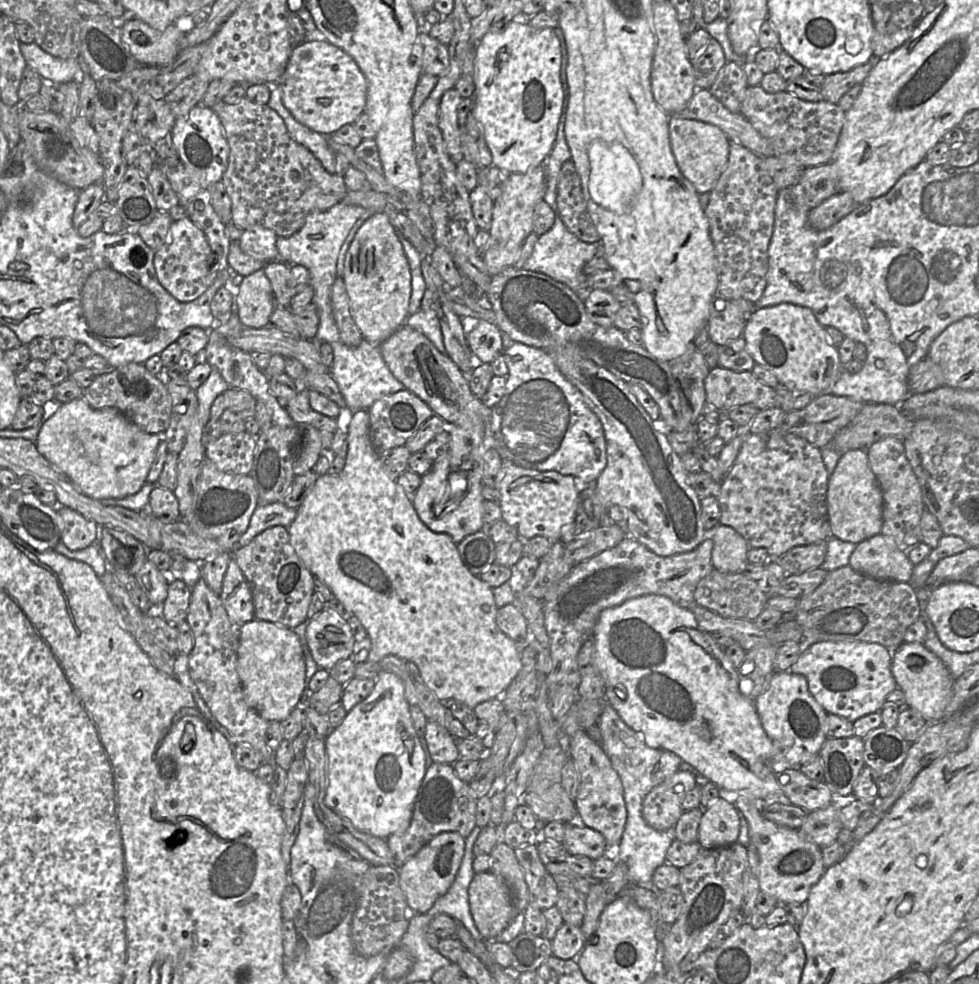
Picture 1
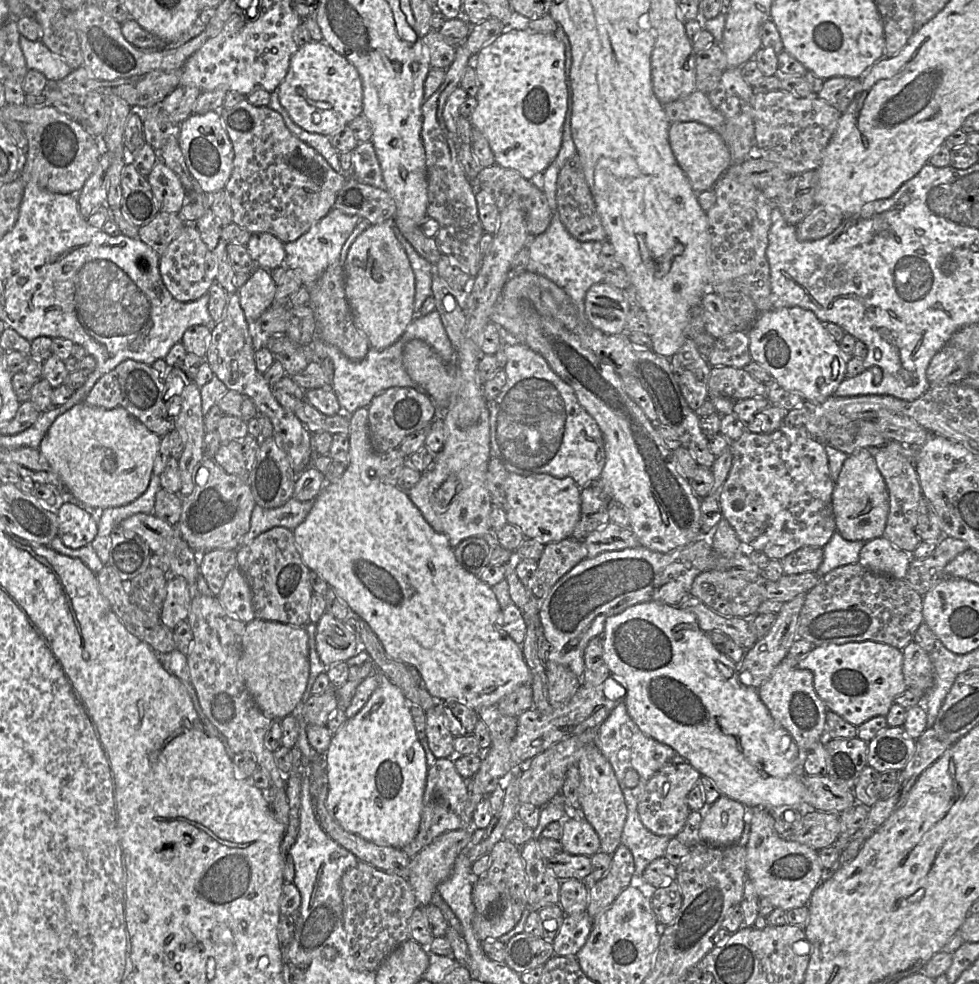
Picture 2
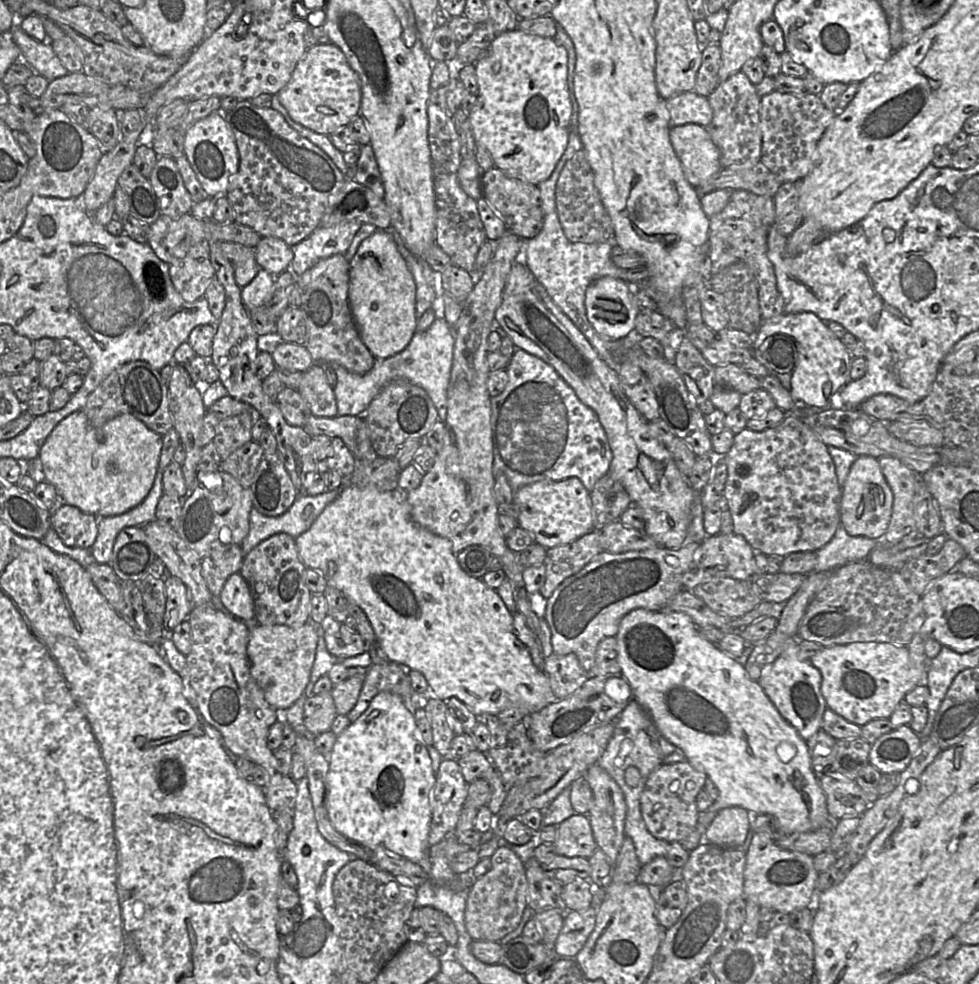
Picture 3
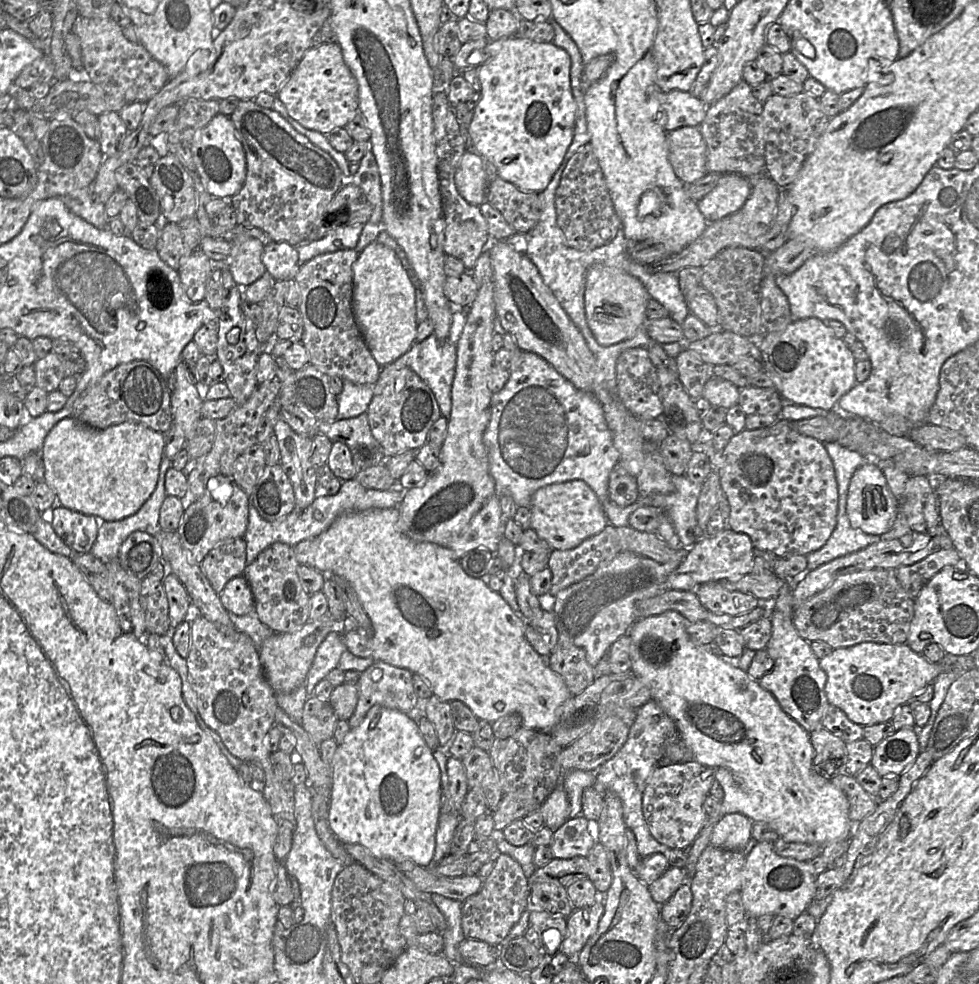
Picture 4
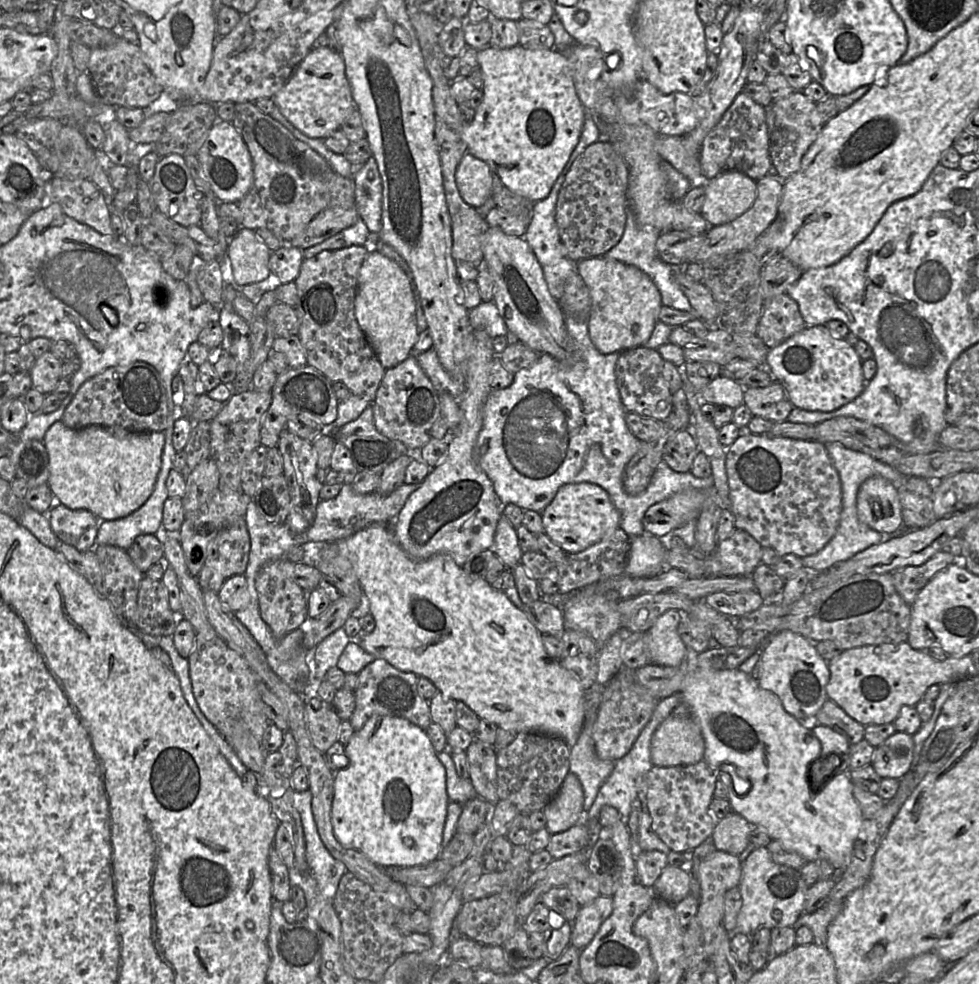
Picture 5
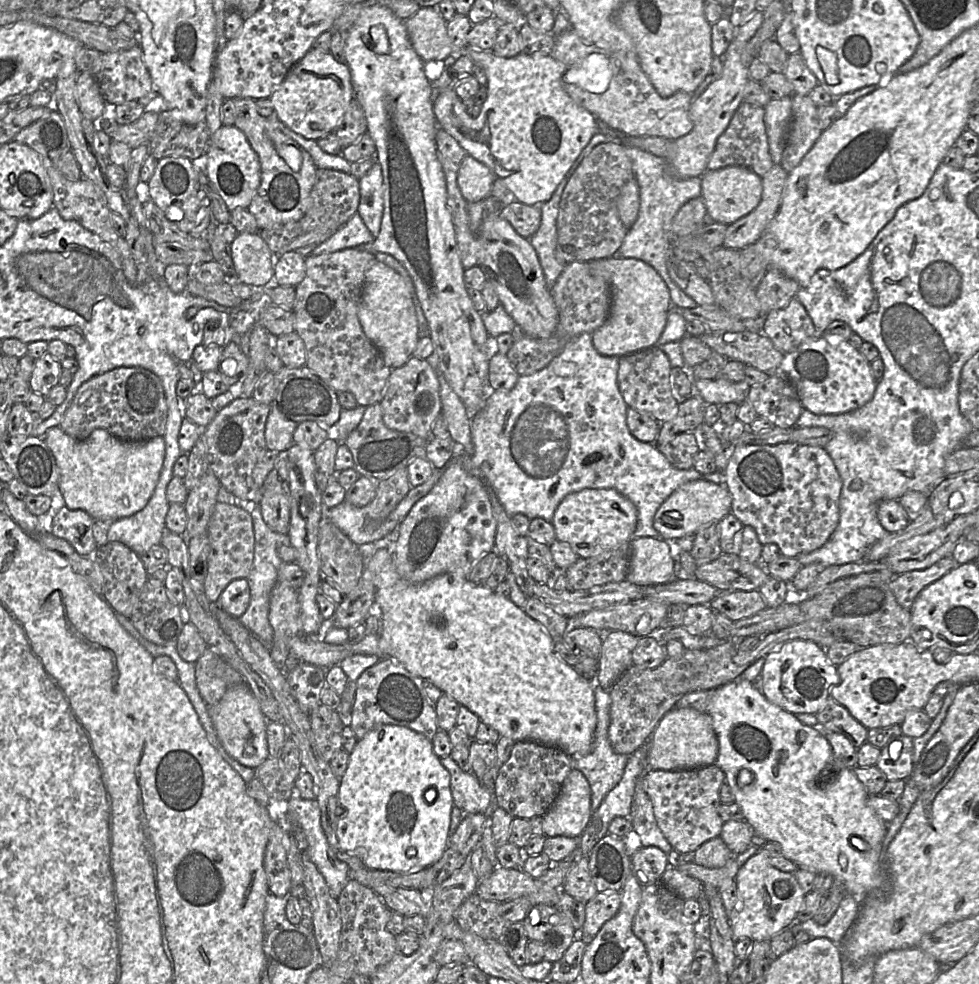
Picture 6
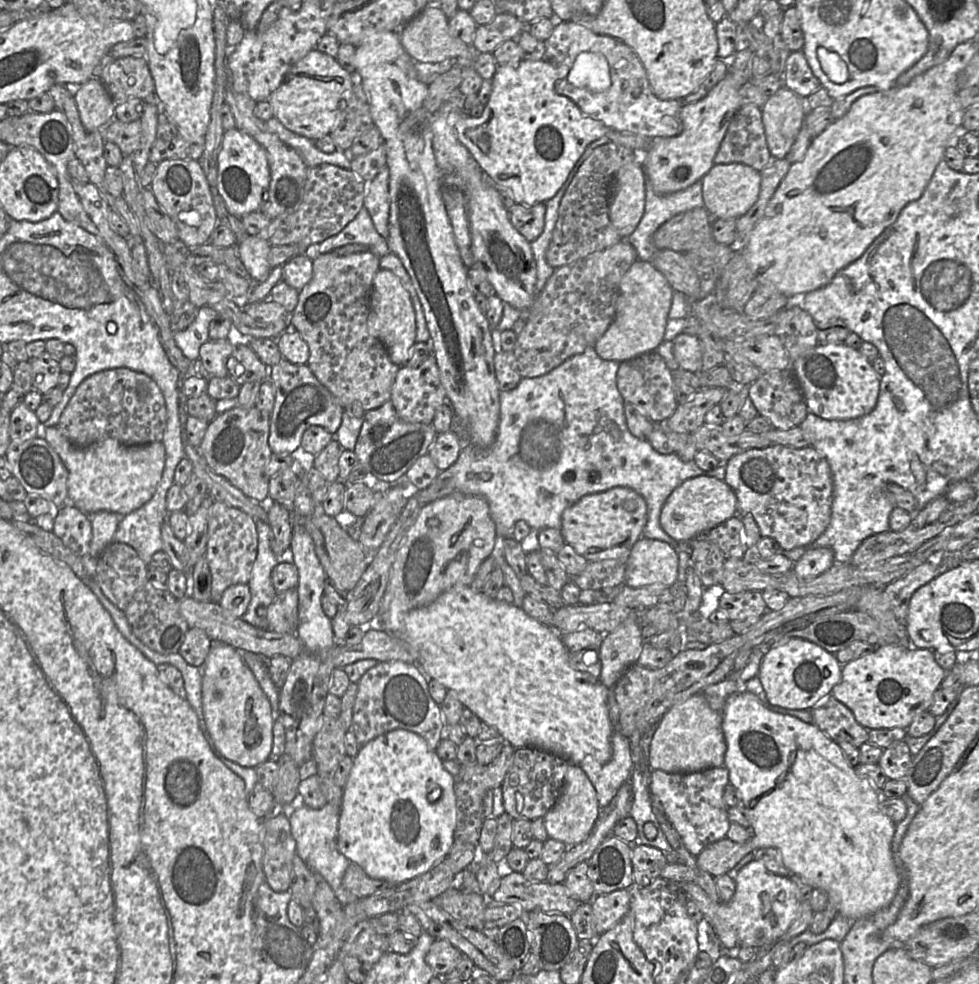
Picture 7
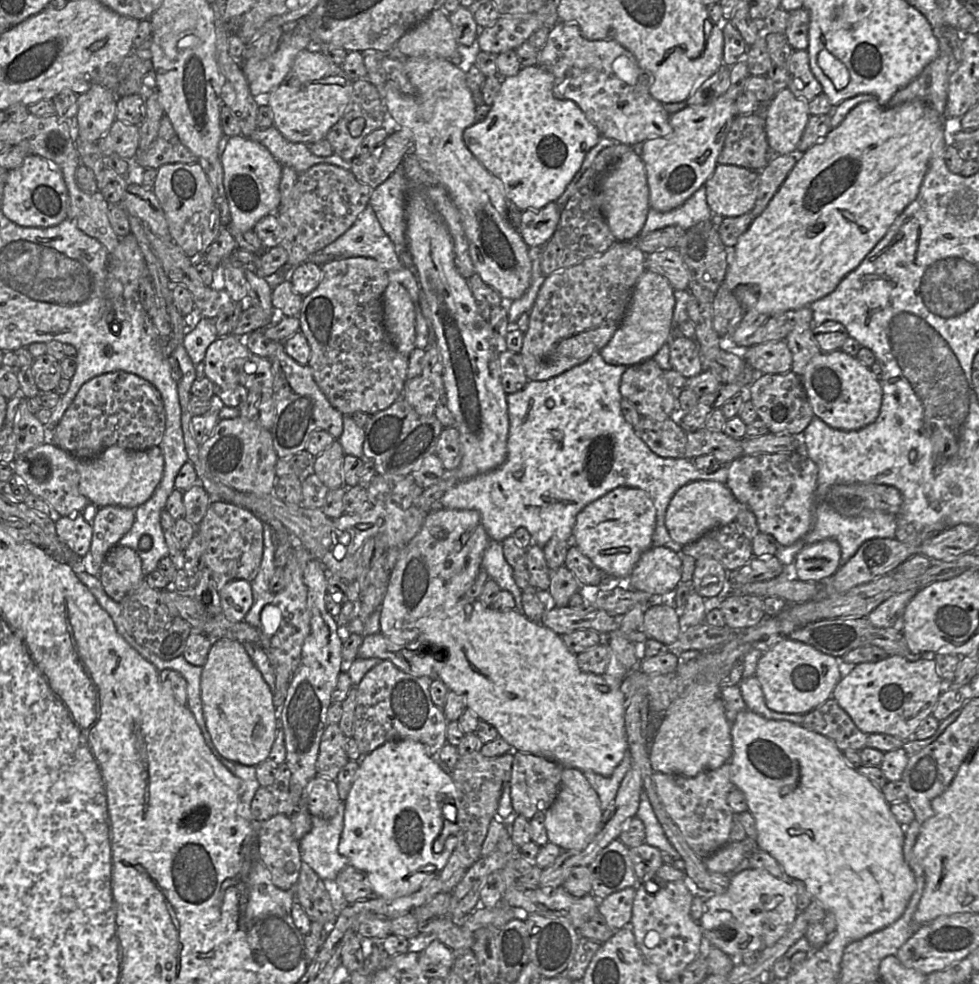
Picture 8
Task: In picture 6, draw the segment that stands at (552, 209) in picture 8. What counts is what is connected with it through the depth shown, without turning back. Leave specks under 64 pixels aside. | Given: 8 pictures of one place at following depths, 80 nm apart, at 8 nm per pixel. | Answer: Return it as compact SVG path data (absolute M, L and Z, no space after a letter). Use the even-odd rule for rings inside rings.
M515 200L511 204L501 206L498 213L525 239L529 239L540 226L539 206L526 205Z

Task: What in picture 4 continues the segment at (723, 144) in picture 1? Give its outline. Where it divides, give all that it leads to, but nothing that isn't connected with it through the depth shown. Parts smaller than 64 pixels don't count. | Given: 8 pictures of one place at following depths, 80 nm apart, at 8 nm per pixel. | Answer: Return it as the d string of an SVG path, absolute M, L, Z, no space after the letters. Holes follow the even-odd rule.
M685 126L666 133L668 159L675 175L684 185L703 178L707 147L699 127Z

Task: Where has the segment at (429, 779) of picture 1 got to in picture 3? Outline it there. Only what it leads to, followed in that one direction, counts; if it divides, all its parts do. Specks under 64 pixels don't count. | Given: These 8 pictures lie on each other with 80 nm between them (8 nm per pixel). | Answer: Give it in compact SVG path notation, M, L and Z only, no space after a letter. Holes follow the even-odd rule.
M443 758L436 772L436 781L429 794L431 823L428 844L439 843L446 834L454 832L468 793L458 762Z

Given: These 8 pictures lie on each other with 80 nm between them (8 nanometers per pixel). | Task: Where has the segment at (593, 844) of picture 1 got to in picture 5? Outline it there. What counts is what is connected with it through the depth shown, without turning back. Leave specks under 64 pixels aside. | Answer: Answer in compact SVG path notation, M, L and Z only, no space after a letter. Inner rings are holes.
M578 823L566 831L552 834L545 848L553 859L574 854L587 849L589 835L584 823Z

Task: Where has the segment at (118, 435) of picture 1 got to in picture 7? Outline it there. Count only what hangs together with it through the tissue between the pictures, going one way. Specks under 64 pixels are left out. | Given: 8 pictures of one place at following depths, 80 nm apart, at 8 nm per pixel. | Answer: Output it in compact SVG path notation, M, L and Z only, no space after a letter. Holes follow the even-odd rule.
M57 427L43 428L41 436L59 455L68 471L69 502L86 514L108 511L127 515L139 509L154 495L165 467L162 441L128 446L106 438L87 447L76 447Z

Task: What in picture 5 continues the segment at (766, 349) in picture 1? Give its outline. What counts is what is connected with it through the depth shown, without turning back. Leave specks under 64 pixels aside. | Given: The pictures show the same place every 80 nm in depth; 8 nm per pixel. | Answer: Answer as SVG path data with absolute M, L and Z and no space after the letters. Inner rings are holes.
M826 325L806 326L780 345L770 348L765 368L780 382L794 407L809 411L832 412L855 400L865 389L862 359L844 338L834 335Z

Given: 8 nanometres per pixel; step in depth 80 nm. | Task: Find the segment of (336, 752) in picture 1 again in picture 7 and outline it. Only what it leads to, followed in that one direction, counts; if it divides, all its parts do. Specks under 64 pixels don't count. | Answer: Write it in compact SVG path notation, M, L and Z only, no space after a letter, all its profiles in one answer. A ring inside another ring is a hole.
M395 729L376 737L364 746L360 747L358 754L353 758L353 766L346 785L342 790L337 836L338 850L351 863L360 866L366 874L373 879L381 880L392 885L402 884L428 872L439 862L447 858L455 840L456 824L457 808L454 777L444 769L442 760L437 756L435 751L429 748L424 738L411 731ZM434 787L439 787L440 796L435 802L430 802L427 797L430 790Z

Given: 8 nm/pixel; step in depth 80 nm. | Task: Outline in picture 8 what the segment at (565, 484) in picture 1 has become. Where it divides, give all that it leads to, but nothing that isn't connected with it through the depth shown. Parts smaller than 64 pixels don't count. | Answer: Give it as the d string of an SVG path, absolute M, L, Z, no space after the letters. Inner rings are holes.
M618 487L584 507L576 516L571 545L575 545L607 576L626 581L640 556L653 547L656 509L647 492Z

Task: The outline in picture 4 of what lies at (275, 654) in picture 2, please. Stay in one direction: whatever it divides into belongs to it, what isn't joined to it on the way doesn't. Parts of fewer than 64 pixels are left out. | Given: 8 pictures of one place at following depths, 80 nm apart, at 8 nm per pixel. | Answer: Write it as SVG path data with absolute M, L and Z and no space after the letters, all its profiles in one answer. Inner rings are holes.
M329 611L319 619L309 619L299 630L273 633L259 647L259 659L264 675L275 693L290 693L306 682L319 645L332 631L343 633L343 622L335 621Z

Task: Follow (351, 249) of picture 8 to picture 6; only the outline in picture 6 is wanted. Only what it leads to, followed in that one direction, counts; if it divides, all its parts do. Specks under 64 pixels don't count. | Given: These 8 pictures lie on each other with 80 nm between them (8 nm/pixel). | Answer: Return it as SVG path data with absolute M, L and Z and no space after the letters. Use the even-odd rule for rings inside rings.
M356 212L349 221L326 241L317 246L309 256L332 253L346 248L356 248L359 245L371 243L374 236Z

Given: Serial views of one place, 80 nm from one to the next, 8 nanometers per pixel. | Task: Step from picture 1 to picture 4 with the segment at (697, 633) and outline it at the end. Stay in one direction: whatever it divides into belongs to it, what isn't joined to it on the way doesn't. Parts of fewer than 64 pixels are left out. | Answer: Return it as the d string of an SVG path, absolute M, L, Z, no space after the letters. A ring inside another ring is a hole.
M668 610L659 615L637 619L629 628L627 635L630 638L629 655L631 671L649 688L651 692L651 700L654 700L674 721L680 737L692 751L693 760L715 770L715 779L720 783L724 791L718 816L708 817L701 831L690 846L690 854L684 866L687 881L690 882L691 878L694 876L696 864L700 855L705 848L710 845L710 836L714 825L724 814L727 813L741 813L753 822L765 822L786 842L826 845L827 843L838 839L849 840L853 835L853 823L849 819L848 800L842 790L834 785L830 779L820 776L815 772L812 766L814 750L810 734L783 711L775 697L769 691L762 688L757 680L752 679L746 671L743 671L738 667L739 657L731 658L724 655L717 655L714 651L711 651L708 644L702 646L697 645L689 637L686 631L686 624L687 620L682 614L673 610Z

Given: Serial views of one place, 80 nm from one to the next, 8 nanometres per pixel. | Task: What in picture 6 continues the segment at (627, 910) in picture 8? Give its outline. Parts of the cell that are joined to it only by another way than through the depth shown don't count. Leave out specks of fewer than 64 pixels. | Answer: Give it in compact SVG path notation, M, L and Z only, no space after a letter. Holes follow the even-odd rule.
M620 891L598 892L586 903L586 918L582 929L577 932L577 939L594 938L602 926L616 915L620 905Z

